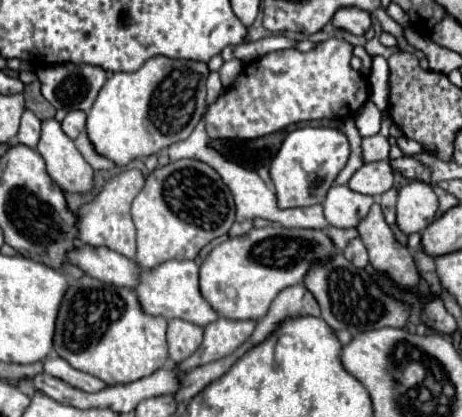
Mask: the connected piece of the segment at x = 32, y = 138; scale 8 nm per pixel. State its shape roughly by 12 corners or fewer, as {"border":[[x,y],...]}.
{"border":[[26,110],[22,114],[18,142],[36,148],[40,120]]}

